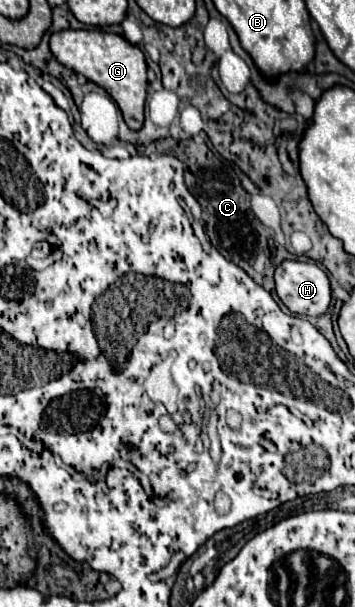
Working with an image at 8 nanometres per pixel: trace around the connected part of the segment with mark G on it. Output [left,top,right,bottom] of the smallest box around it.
[49,29,147,129]

